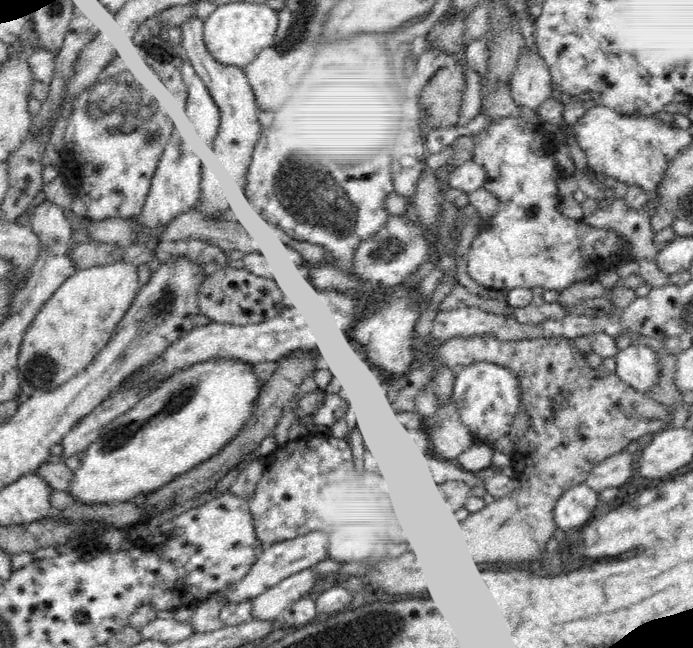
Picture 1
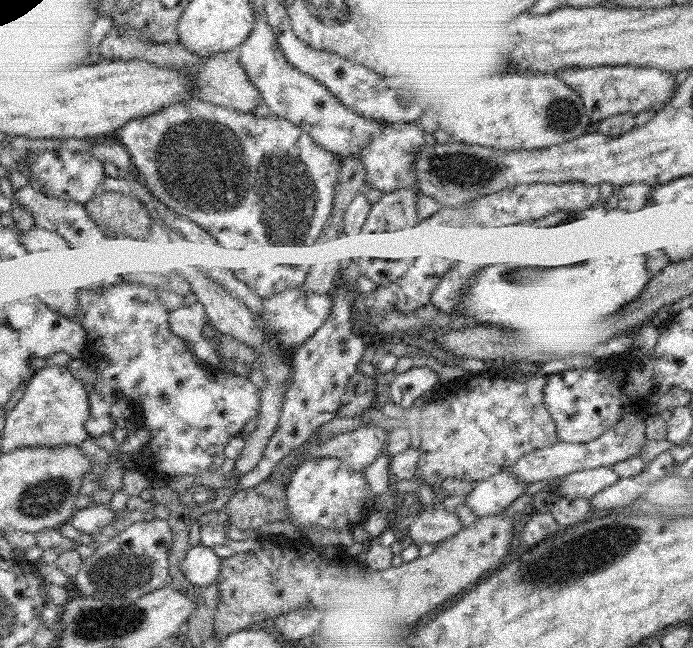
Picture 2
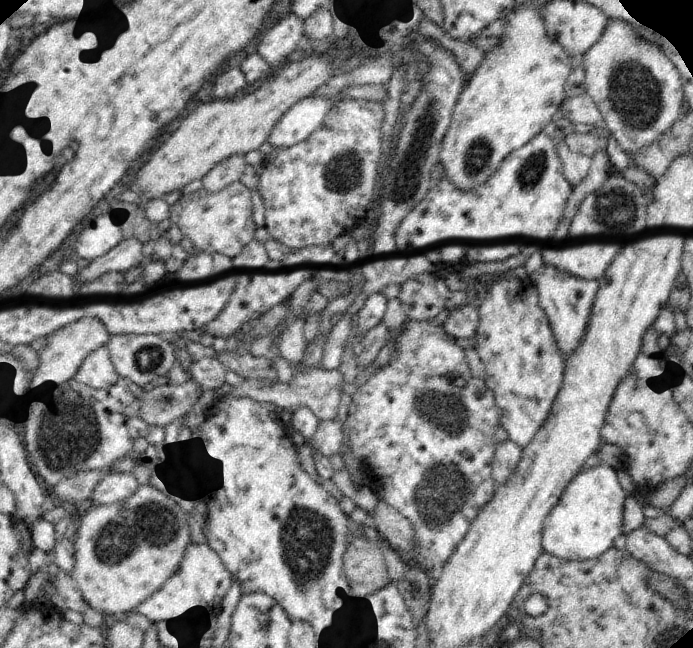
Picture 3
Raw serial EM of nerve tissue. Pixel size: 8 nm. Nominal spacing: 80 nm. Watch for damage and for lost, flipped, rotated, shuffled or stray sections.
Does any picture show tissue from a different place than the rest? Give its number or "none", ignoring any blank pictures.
none

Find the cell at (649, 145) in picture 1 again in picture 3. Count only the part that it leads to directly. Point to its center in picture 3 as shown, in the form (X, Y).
(197, 589)

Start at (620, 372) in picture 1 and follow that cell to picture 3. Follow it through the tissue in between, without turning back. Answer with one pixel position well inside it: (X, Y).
(98, 370)

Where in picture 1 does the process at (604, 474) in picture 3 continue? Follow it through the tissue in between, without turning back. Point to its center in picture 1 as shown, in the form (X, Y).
(233, 33)

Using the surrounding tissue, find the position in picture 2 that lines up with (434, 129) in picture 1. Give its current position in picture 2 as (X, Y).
(157, 237)

